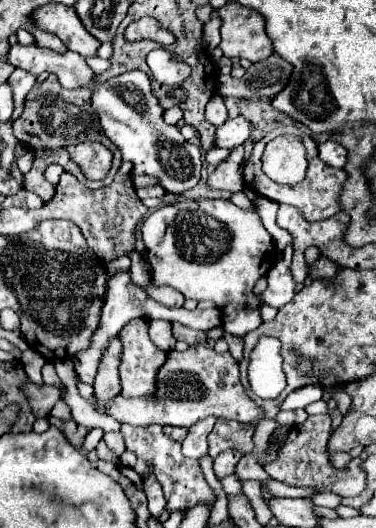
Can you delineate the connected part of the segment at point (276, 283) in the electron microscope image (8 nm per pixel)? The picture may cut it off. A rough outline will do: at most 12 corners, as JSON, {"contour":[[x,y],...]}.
{"contour":[[293,246],[284,250],[283,262],[269,274],[269,286],[259,300],[281,308],[295,296],[295,282],[289,274]]}

